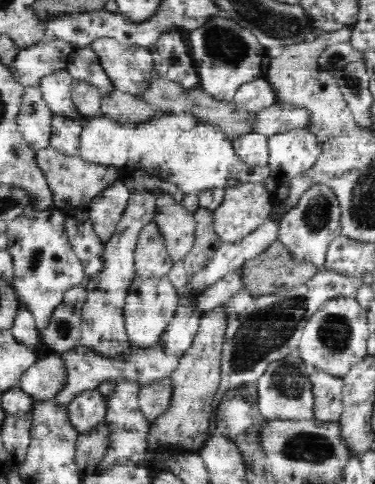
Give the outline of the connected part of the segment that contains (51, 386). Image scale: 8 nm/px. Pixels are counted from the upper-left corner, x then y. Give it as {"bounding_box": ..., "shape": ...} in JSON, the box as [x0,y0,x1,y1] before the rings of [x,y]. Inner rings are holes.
{"bounding_box":[17,351,64,401],"shape":[[[50,351],[21,376],[17,388],[34,401],[47,401],[61,388],[64,376],[62,362],[55,352]]]}

